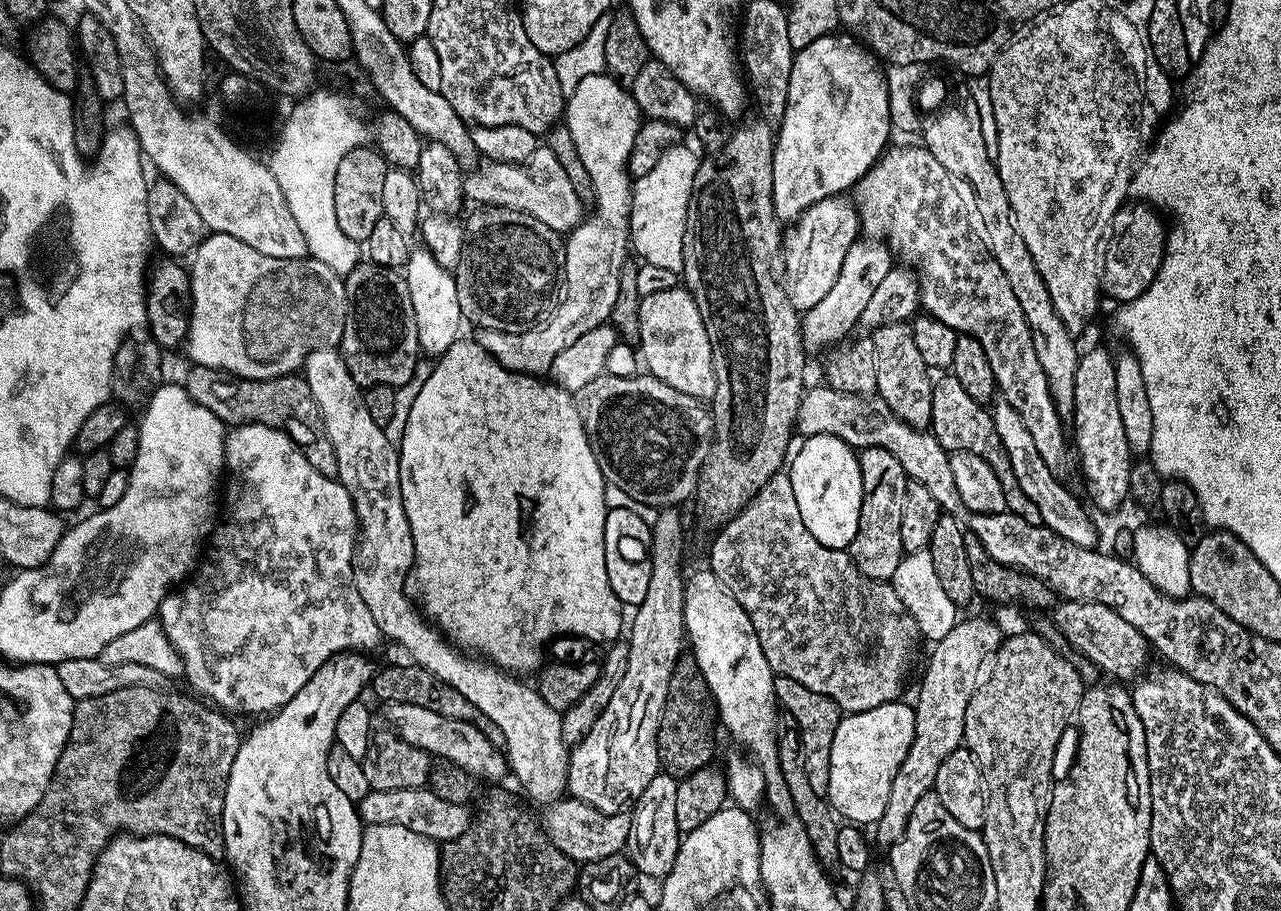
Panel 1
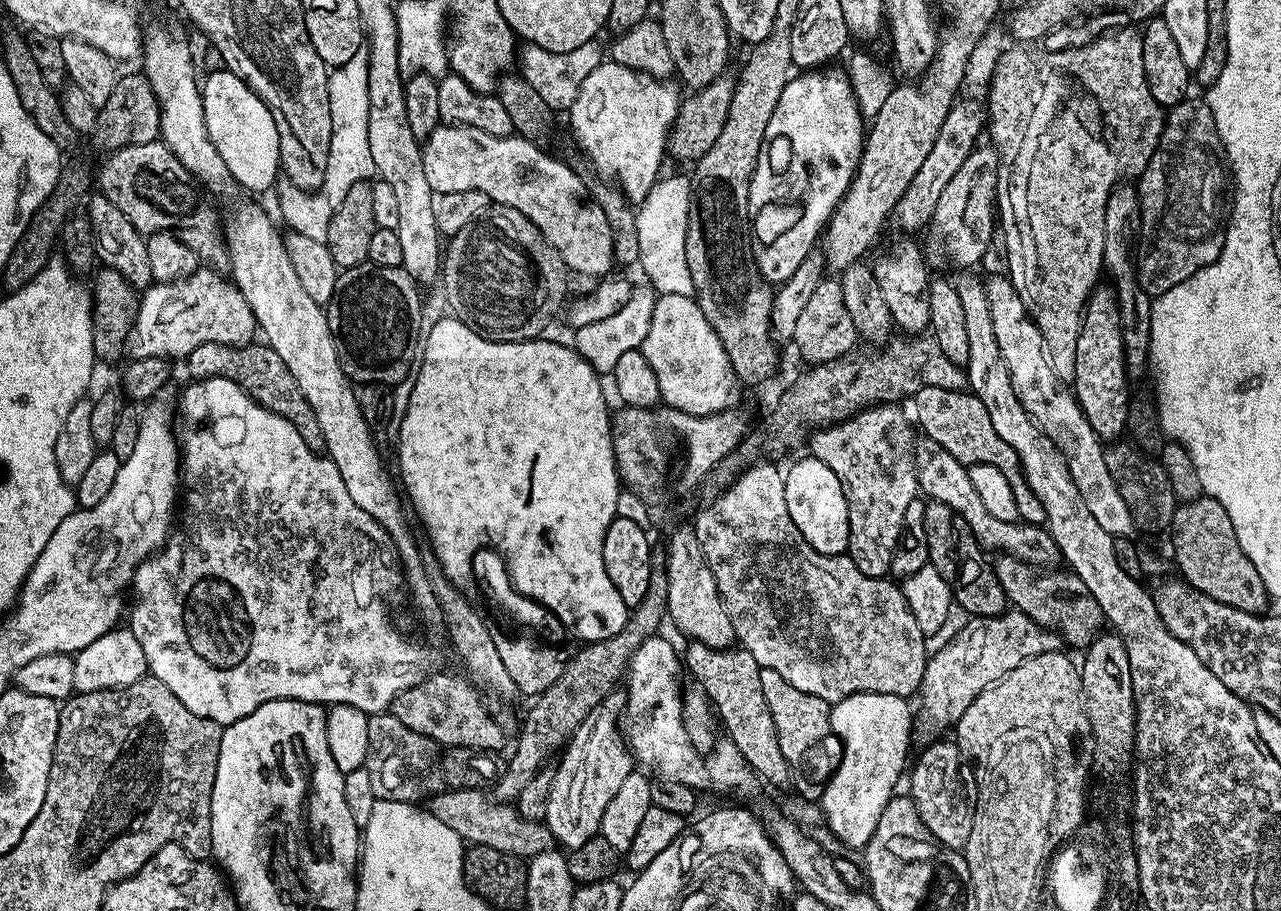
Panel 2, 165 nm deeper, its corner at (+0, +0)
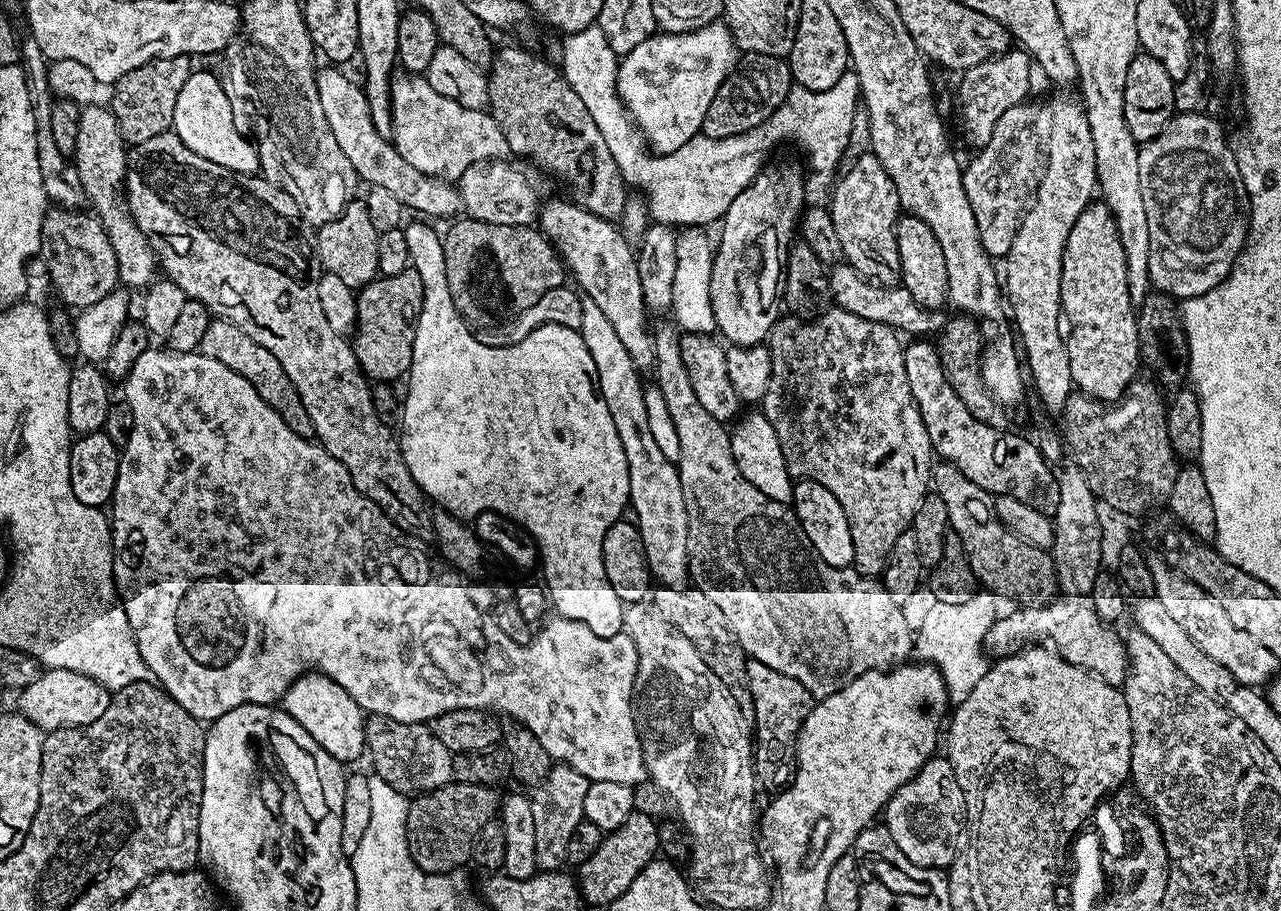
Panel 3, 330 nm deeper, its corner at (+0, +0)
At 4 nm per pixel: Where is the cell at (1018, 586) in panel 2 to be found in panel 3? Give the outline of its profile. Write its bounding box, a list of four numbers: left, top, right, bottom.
[930,462,1057,602]

